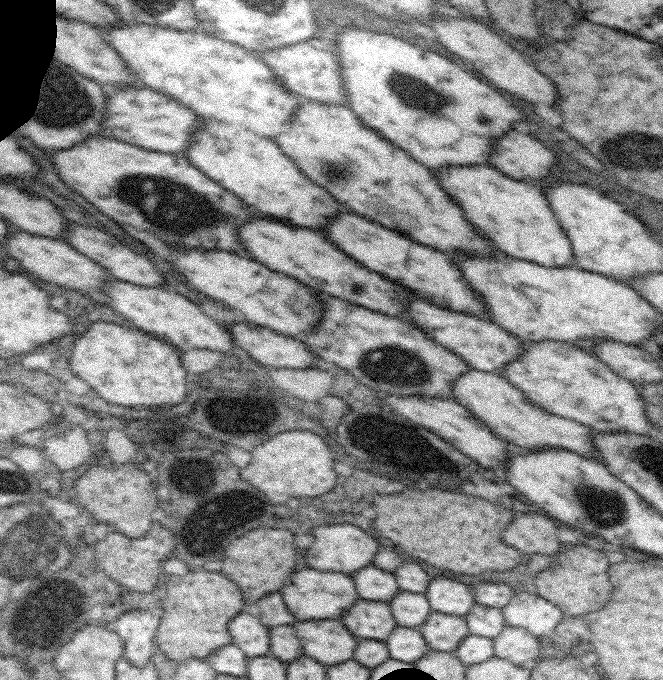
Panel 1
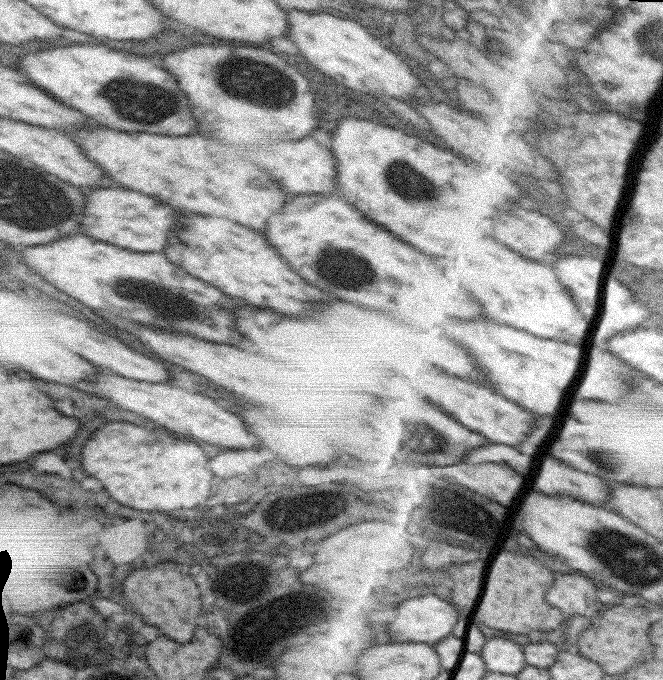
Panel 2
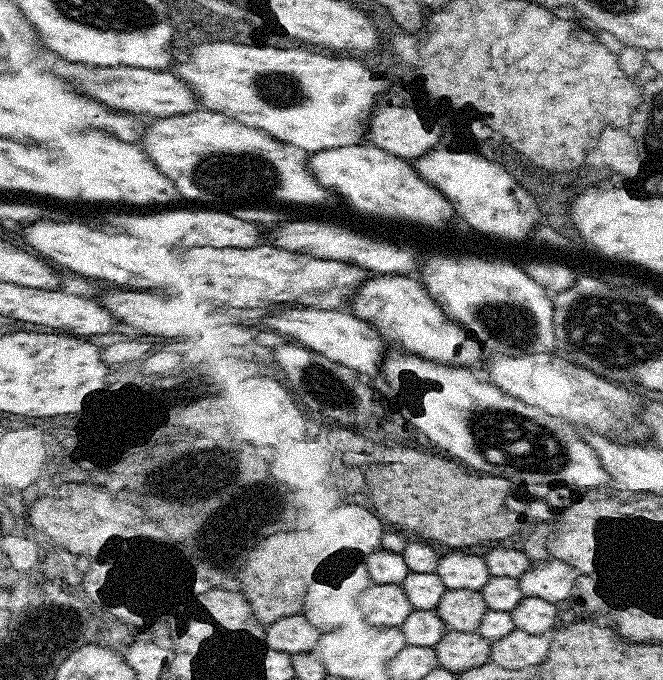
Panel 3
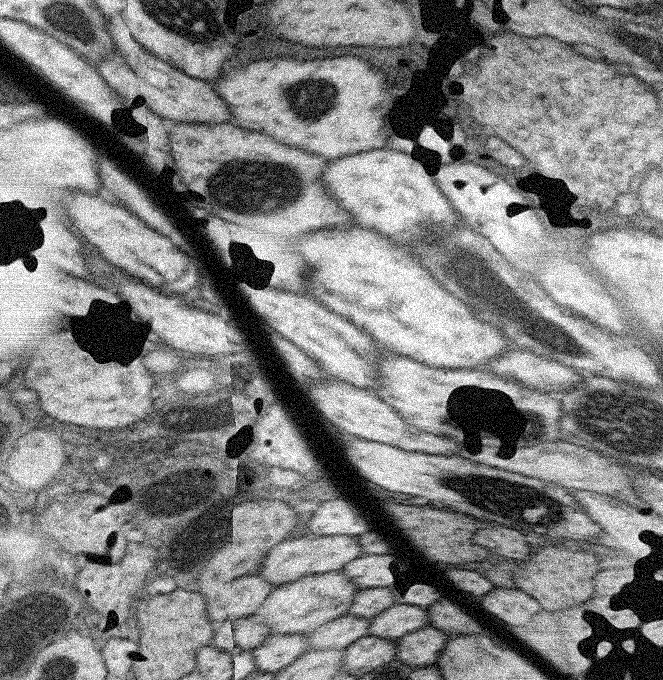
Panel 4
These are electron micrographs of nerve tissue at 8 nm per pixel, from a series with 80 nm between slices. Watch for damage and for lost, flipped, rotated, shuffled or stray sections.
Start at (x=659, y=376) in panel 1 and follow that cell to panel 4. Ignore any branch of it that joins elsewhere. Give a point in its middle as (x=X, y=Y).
(x=543, y=375)

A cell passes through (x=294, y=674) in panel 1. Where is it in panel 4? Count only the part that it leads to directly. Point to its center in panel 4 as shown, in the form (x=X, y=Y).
(x=279, y=655)

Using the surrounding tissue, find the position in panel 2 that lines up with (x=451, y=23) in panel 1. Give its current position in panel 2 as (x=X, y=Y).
(x=457, y=121)

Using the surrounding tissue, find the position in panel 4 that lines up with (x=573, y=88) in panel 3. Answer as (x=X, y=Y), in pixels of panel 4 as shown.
(x=624, y=139)

